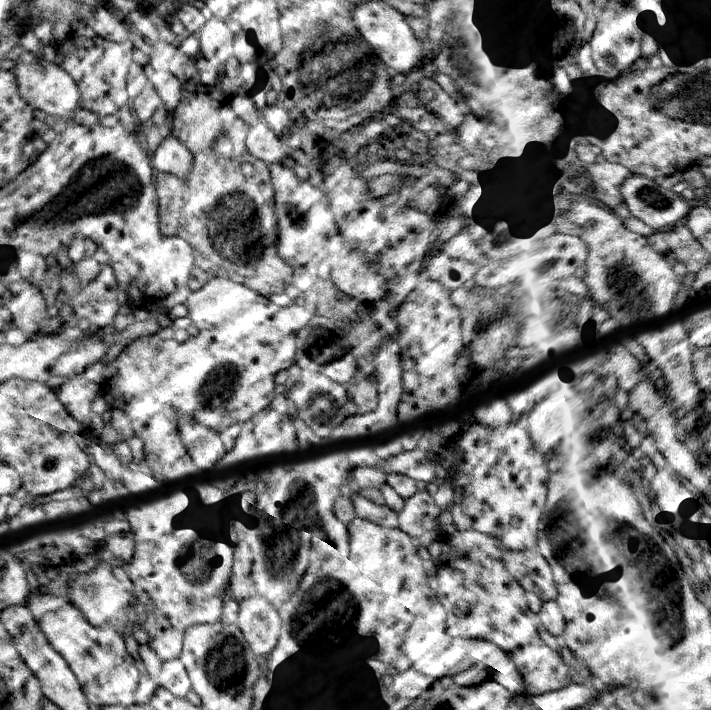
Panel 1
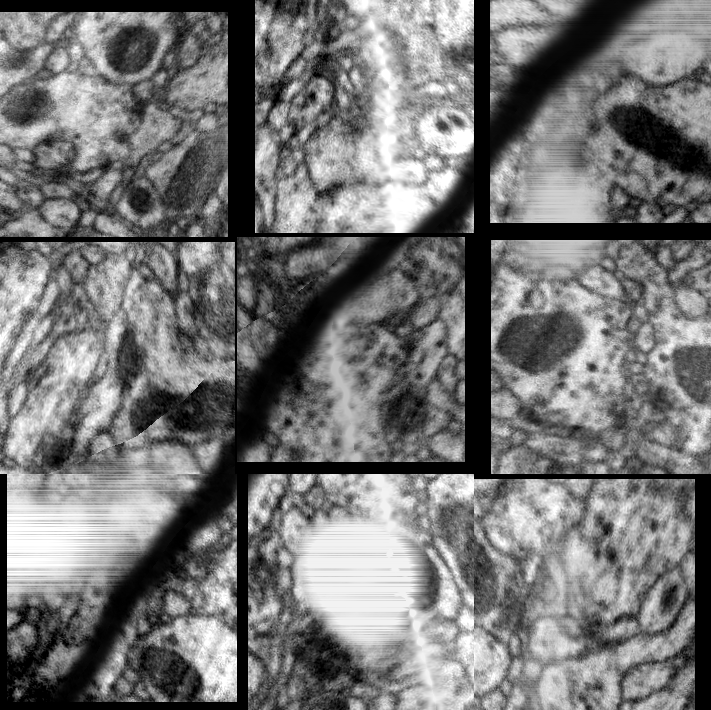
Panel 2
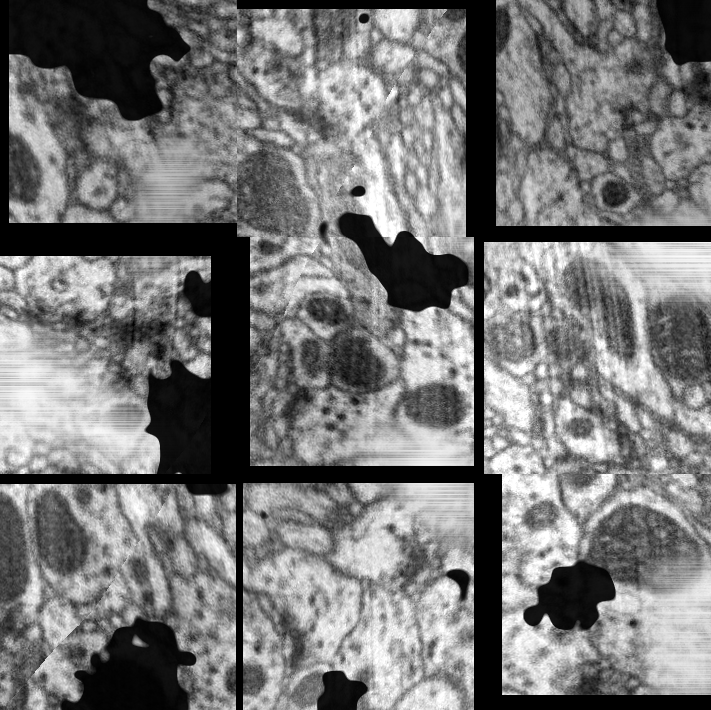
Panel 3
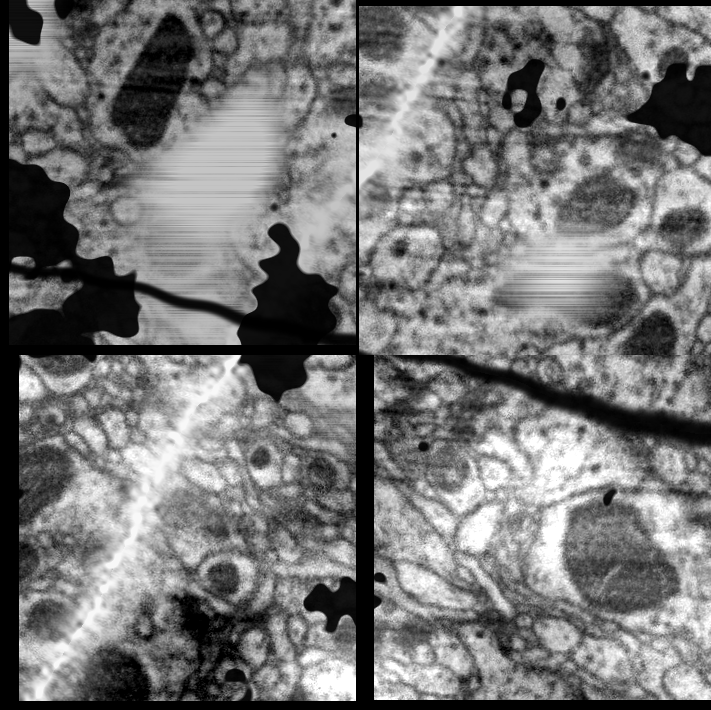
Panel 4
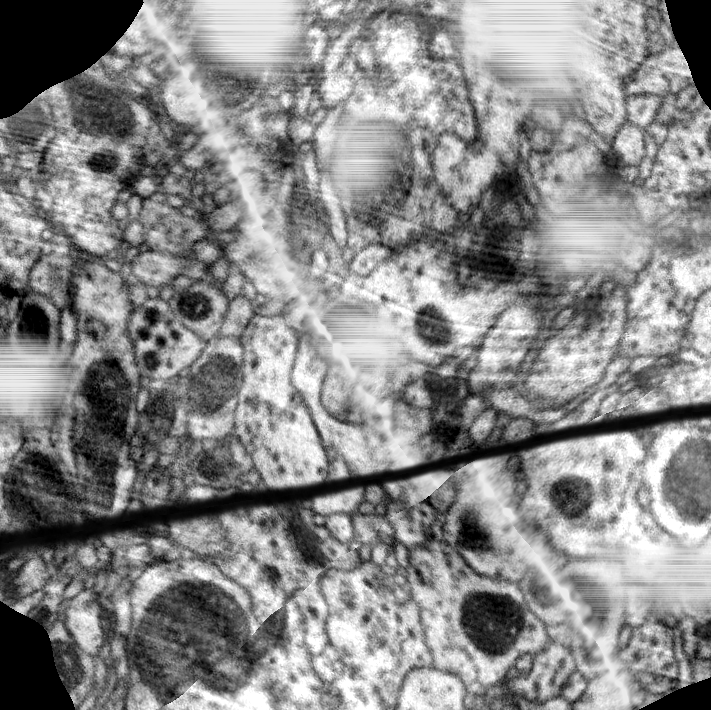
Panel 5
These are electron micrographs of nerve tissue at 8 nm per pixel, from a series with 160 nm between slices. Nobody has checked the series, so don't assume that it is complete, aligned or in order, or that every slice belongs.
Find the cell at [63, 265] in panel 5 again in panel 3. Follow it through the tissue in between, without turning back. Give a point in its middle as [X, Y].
[585, 165]

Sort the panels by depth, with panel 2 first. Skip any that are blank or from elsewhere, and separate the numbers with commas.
2, 4, 1, 5, 3

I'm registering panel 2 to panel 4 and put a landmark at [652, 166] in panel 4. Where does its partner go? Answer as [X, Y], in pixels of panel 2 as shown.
[500, 640]

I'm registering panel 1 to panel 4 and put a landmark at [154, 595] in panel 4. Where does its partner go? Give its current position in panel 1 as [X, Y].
[630, 137]

